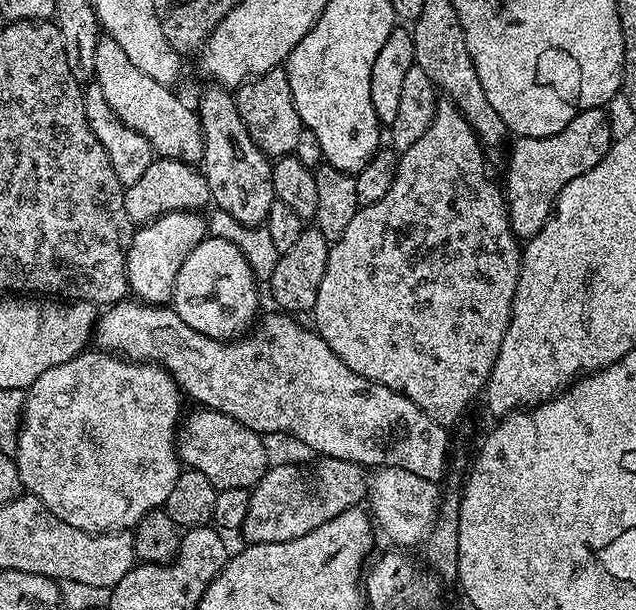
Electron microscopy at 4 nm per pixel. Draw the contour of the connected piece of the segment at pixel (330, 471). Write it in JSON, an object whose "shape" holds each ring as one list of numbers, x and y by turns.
{"shape":[[319,456,315,465,302,470,298,465,271,464,250,490,248,513,240,536,246,545,288,543,308,535,336,515,361,506,368,497,368,473,365,468,344,459]]}

